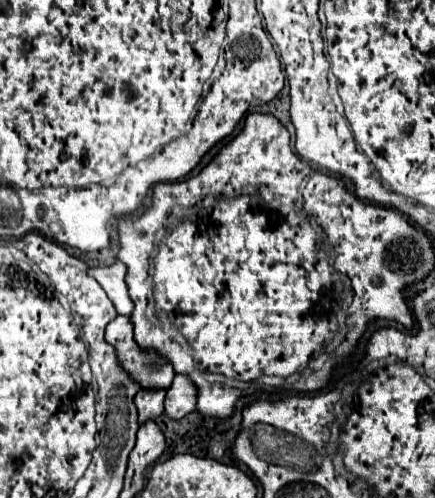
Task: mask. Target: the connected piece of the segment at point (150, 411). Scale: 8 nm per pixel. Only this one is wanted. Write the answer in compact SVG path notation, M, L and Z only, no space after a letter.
M142 389L136 393L136 407L140 415L140 423L148 419L156 419L164 411L166 389Z

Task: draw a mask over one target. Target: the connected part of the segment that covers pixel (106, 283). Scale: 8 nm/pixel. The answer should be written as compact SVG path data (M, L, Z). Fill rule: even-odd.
M116 261L110 267L90 269L88 273L102 285L102 289L106 291L106 295L110 297L110 301L114 303L114 307L120 315L130 315L132 313L134 303L130 299L128 285L126 285L126 267L120 261Z

